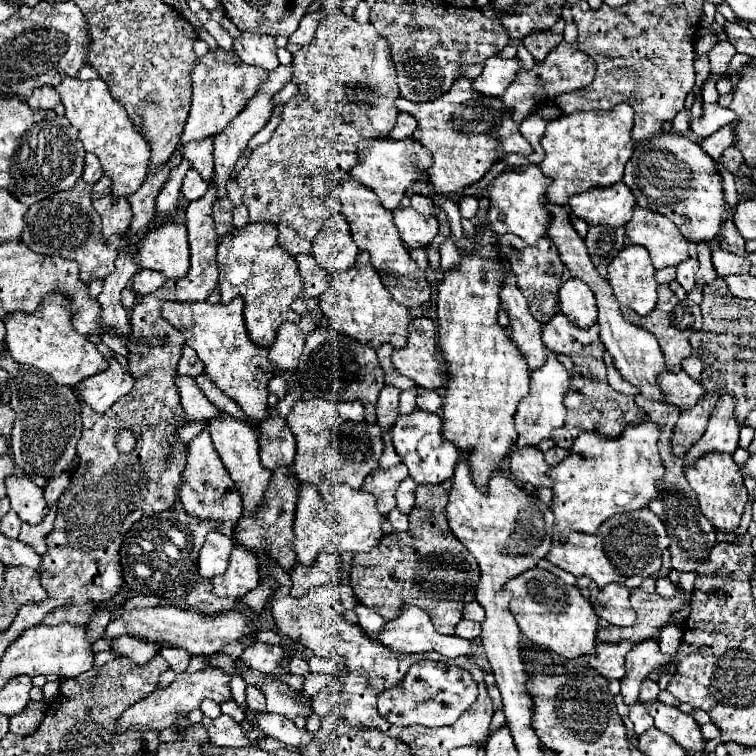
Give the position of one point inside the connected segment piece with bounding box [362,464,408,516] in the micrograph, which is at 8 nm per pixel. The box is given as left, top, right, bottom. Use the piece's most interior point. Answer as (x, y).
(382, 482)

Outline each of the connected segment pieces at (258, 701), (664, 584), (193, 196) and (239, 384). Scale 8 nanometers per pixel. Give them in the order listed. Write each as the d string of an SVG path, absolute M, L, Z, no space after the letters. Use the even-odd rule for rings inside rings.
M246 688L246 702L254 712L260 712L260 714L268 712L266 710L266 698L258 688Z
M660 578L660 580L656 582L656 594L658 594L658 596L664 596L664 598L668 600L668 598L674 596L674 592L676 592L676 586L674 586L668 578Z
M190 168L188 174L186 174L186 178L184 178L184 184L182 184L180 192L182 192L188 200L198 200L206 190L208 190L208 182L202 180L200 174L198 174L194 168Z
M240 296L230 304L162 304L162 316L186 336L186 344L204 364L204 374L242 408L254 426L260 426L270 416L268 380L274 376L274 366L268 360L268 348L258 348L248 338L242 310L244 300Z

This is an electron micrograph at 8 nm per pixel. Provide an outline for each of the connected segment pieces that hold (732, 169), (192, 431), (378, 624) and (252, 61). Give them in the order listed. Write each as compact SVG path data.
M730 146L730 148L724 150L724 154L720 156L720 160L716 162L716 170L718 170L718 174L724 172L724 170L730 172L730 174L736 174L740 170L742 162L744 162L744 158L742 158L740 150L734 148L734 146Z
M194 421L187 423L176 431L176 440L180 440L180 442L187 444L206 426L207 421Z
M362 604L356 606L356 614L358 614L358 624L368 632L378 632L378 628L382 628L382 624L386 622L386 620L382 620L378 614L370 612L370 608L366 608Z
M242 34L238 40L234 40L234 50L242 58L244 64L260 66L266 72L272 72L280 66L276 56L276 44L272 36L254 36L254 34Z

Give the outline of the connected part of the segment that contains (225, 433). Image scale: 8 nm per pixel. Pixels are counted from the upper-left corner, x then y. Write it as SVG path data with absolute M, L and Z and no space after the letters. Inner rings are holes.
M220 412L218 418L212 418L208 422L208 430L210 430L216 452L220 454L230 478L234 480L234 484L242 496L244 516L248 516L262 502L262 492L266 490L266 480L270 480L270 472L260 464L260 456L258 456L258 432L250 424L240 422L238 418L234 418L226 412Z

